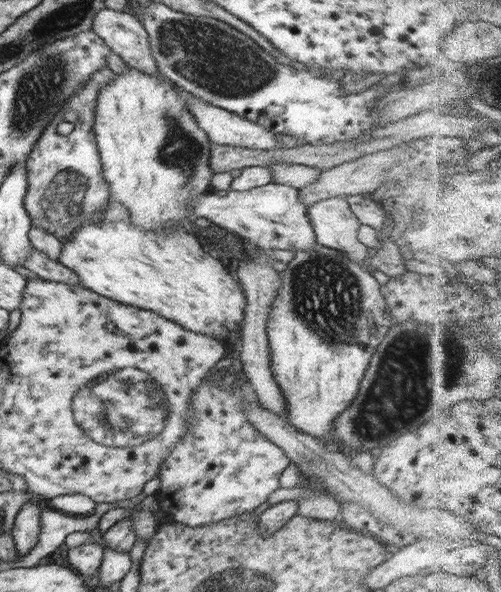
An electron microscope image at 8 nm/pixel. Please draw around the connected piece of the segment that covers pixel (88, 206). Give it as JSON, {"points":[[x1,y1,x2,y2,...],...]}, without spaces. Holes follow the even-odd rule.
{"points":[[109,66,93,73,85,86,72,94,57,111,56,117,45,127,28,156,28,188,23,202,29,214,30,226,48,229,59,240,69,238,74,230,91,222,97,214,103,214,109,203,109,186,103,178,93,125,97,93,116,76,117,73],[70,110,76,112,77,120,73,122,70,135,62,136,57,132,57,126,65,122,65,114]]}

